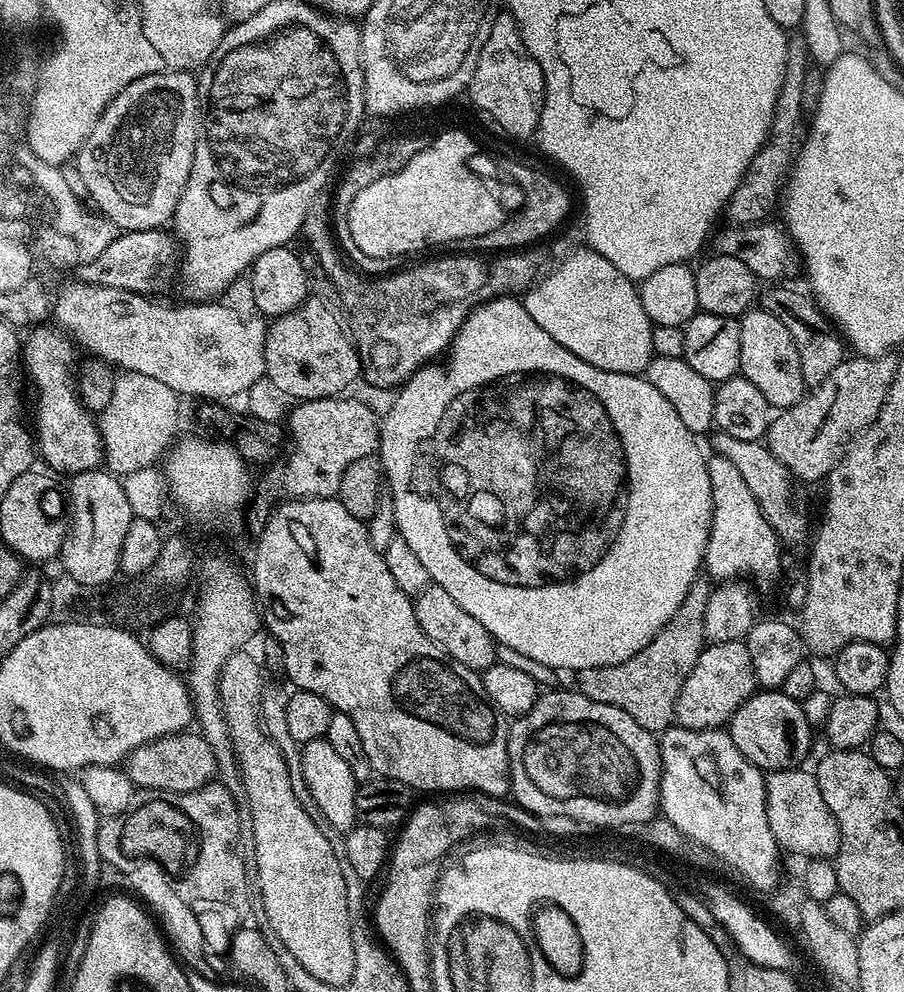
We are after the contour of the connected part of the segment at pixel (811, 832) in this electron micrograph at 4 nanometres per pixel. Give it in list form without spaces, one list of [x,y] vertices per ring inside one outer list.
[[[803,767],[773,769],[767,773],[766,786],[766,818],[770,822],[770,834],[774,834],[776,843],[785,853],[793,852],[796,856],[828,860],[834,858],[840,849],[840,827],[830,814],[830,806],[822,802],[822,790],[818,790],[818,782],[813,771],[802,770]]]

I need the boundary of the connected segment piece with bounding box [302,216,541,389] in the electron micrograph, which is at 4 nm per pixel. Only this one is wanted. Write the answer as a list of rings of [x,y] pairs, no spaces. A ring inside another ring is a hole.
[[[312,216],[312,220],[308,220],[308,234],[302,240],[305,245],[312,247],[321,270],[332,279],[332,284],[340,295],[339,307],[342,312],[344,307],[343,315],[346,317],[347,331],[351,335],[353,344],[356,345],[356,353],[360,356],[362,380],[373,384],[376,388],[395,389],[403,385],[404,381],[411,378],[419,368],[433,363],[451,349],[456,331],[461,328],[465,318],[475,308],[480,307],[487,300],[497,300],[499,296],[523,294],[537,283],[541,275],[540,256],[532,252],[536,250],[508,250],[503,254],[489,255],[492,256],[489,260],[484,254],[444,256],[441,260],[428,260],[417,268],[404,266],[387,275],[365,275],[356,270],[351,272],[346,265],[340,264],[342,252],[334,239],[333,229],[325,228],[324,220],[320,220],[320,216]]]

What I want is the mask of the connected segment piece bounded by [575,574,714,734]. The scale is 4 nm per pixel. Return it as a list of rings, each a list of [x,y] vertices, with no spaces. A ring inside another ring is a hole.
[[[697,575],[690,590],[686,590],[686,598],[682,598],[682,606],[674,610],[666,626],[662,626],[662,630],[654,634],[645,648],[626,658],[626,662],[618,662],[605,668],[579,669],[575,673],[575,687],[594,702],[626,710],[626,714],[630,714],[630,718],[634,718],[634,722],[638,722],[638,726],[642,726],[647,732],[662,734],[667,728],[673,727],[682,682],[686,682],[690,670],[694,670],[706,646],[706,602],[710,602],[713,587],[713,581],[707,575]]]

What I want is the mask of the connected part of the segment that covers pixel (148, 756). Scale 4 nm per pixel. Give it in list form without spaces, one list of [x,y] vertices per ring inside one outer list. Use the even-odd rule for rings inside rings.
[[[196,730],[175,732],[138,746],[126,758],[126,771],[137,789],[163,792],[193,792],[217,775],[211,747]]]

